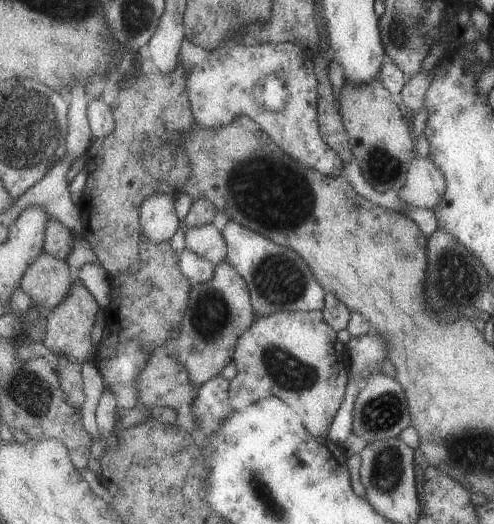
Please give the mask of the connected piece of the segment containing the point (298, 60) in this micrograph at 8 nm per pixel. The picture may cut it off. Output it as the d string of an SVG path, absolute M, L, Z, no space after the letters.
M184 38L181 42L179 53L179 64L184 68L186 72L186 92L188 92L188 101L193 114L193 120L202 126L202 128L222 128L222 126L228 125L236 116L246 116L249 120L252 120L268 137L281 149L289 158L298 160L302 166L312 168L320 174L325 176L342 176L342 164L340 163L338 156L322 141L319 132L319 126L317 122L317 102L318 96L317 89L318 80L316 80L316 74L314 74L314 66L311 56L308 53L303 52L297 46L292 43L242 43L235 45L226 45L224 47L218 47L217 49L207 51L206 49L194 46L188 39Z

